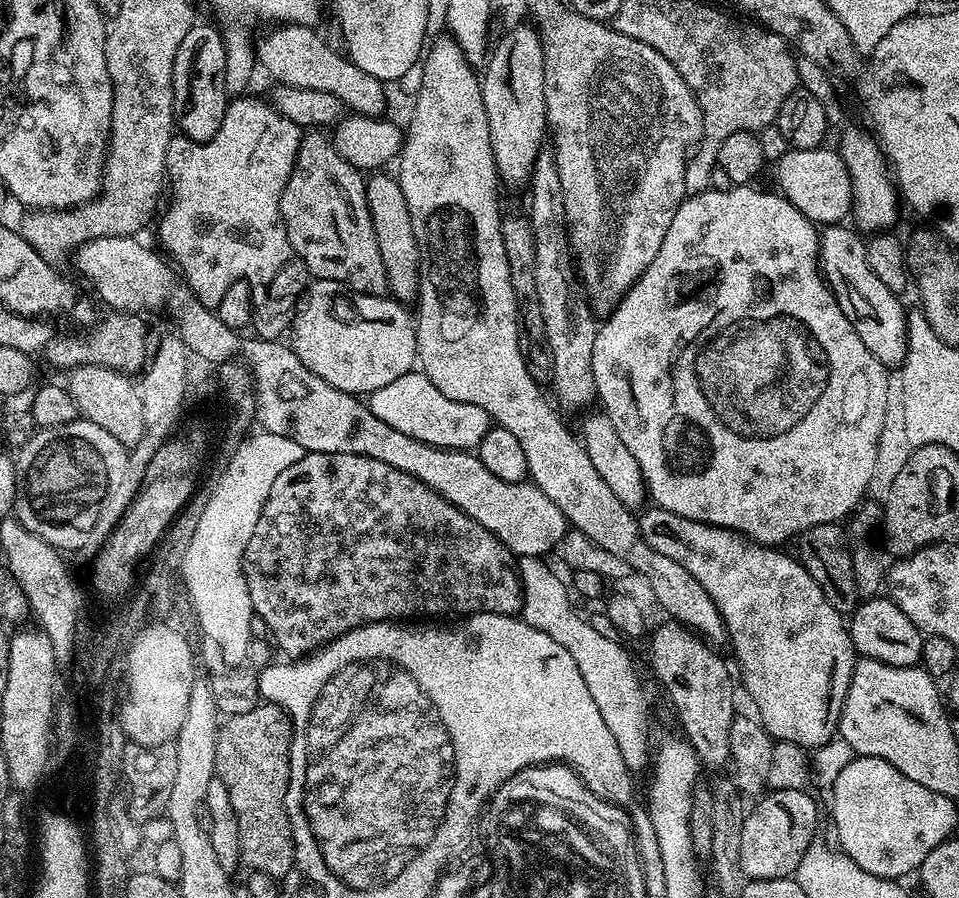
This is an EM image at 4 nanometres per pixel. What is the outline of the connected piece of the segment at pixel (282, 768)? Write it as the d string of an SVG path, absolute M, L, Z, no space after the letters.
M261 702L250 714L229 716L219 725L217 734L217 760L215 775L230 790L234 814L238 814L238 834L242 838L240 858L251 871L261 871L277 878L290 874L294 866L294 838L286 810L286 794L290 782L290 746L292 721L288 713L277 704Z

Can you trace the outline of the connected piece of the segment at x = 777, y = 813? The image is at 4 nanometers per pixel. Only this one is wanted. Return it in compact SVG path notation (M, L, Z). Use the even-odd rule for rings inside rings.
M801 787L779 788L763 795L754 805L742 826L740 845L740 872L748 880L769 880L770 878L791 877L805 856L806 850L815 841L818 826L818 808L813 798Z

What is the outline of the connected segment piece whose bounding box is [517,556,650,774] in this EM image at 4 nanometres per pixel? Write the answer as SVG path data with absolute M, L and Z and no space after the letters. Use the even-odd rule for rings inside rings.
M522 556L517 559L517 571L524 591L521 617L531 628L542 630L571 654L602 720L618 743L622 760L634 774L640 774L640 771L649 767L650 744L648 748L648 720L634 664L629 654L619 646L619 641L606 638L594 630L591 621L587 626L576 622L577 618L572 613L577 609L570 600L572 596L569 587L567 590L565 584L544 563L539 556Z

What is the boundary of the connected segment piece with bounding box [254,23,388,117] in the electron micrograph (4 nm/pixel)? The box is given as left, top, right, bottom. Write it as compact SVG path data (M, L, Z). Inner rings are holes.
M281 23L272 28L255 45L254 51L261 69L265 68L276 79L277 85L298 86L310 90L326 90L334 94L347 109L361 116L385 115L384 107L388 104L388 96L384 93L385 81L366 74L366 70L358 70L354 62L347 56L334 54L327 46L327 39L320 37L315 27L306 24Z

